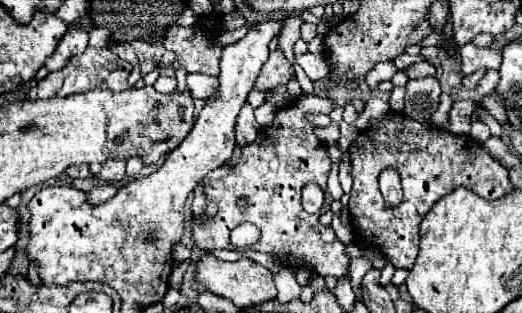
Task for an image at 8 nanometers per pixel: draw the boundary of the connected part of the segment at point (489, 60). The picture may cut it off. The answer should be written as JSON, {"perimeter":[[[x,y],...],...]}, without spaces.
{"perimeter":[[[472,42],[460,48],[460,64],[464,70],[464,76],[480,70],[480,68],[498,68],[498,52],[500,48],[478,48]]]}

